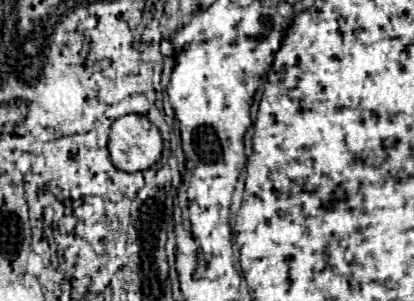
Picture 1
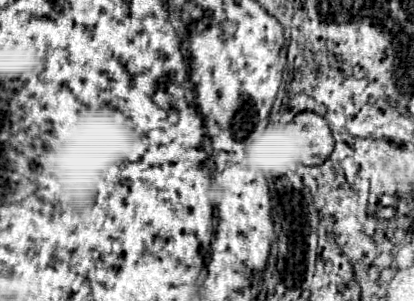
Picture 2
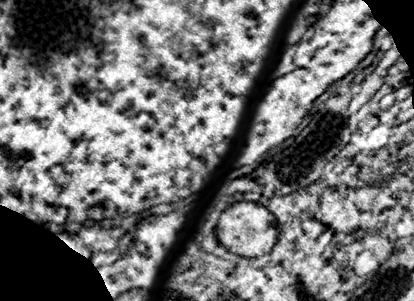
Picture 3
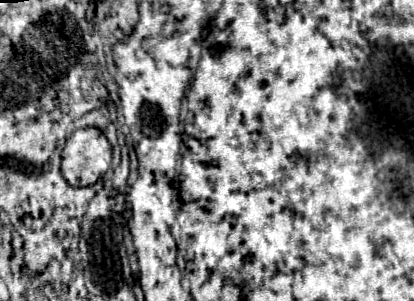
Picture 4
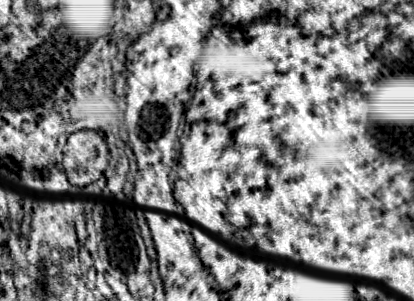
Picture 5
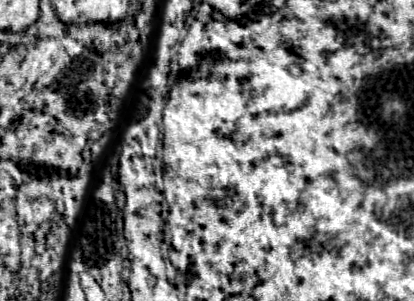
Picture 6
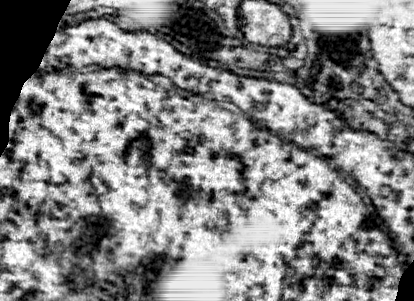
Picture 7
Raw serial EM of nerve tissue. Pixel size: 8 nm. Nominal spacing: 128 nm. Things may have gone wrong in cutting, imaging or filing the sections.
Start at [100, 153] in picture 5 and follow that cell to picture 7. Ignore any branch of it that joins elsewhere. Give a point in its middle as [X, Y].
[261, 22]

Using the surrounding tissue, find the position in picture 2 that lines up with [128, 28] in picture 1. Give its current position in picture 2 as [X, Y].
[320, 20]

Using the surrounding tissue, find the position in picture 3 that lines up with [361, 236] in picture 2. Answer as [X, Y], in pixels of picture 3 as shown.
[353, 207]

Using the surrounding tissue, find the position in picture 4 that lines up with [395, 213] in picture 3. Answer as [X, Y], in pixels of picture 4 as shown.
[11, 282]

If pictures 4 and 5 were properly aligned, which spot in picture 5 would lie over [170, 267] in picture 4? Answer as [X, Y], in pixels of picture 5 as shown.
[187, 247]

